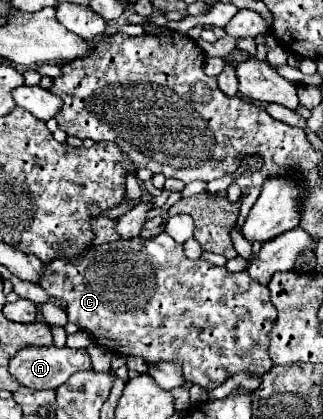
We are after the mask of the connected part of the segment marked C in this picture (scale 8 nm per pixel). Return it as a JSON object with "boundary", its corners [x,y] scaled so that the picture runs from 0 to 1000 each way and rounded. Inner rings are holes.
{"boundary":[[[498,556],[498,561],[480,561],[480,566],[461,566],[461,570],[437,570],[437,566],[412,566],[412,570],[375,570],[375,575],[356,575],[356,580],[325,580],[325,585],[288,585],[288,589],[269,589],[269,599],[257,609],[238,609],[232,618],[164,618],[158,628],[139,628],[139,642],[133,642],[133,661],[121,666],[121,680],[146,695],[152,709],[164,714],[183,714],[207,728],[207,757],[220,771],[245,776],[257,790],[282,795],[294,819],[307,828],[325,828],[331,838],[344,842],[368,842],[381,852],[399,852],[399,847],[430,847],[449,857],[455,871],[474,871],[474,866],[492,866],[492,862],[548,862],[548,871],[560,876],[567,885],[567,905],[598,914],[598,919],[616,919],[628,924],[635,933],[659,933],[666,924],[678,924],[703,900],[728,895],[728,890],[765,890],[765,895],[814,895],[827,890],[845,866],[839,866],[839,852],[833,852],[833,790],[839,780],[851,776],[851,761],[858,761],[858,742],[833,714],[833,685],[808,680],[808,675],[789,675],[789,666],[777,666],[765,656],[765,647],[740,647],[740,652],[715,652],[703,647],[697,637],[666,637],[628,618],[610,618],[610,623],[591,623],[573,613],[567,604],[567,585],[554,585],[542,570],[529,570],[517,556]]]}

